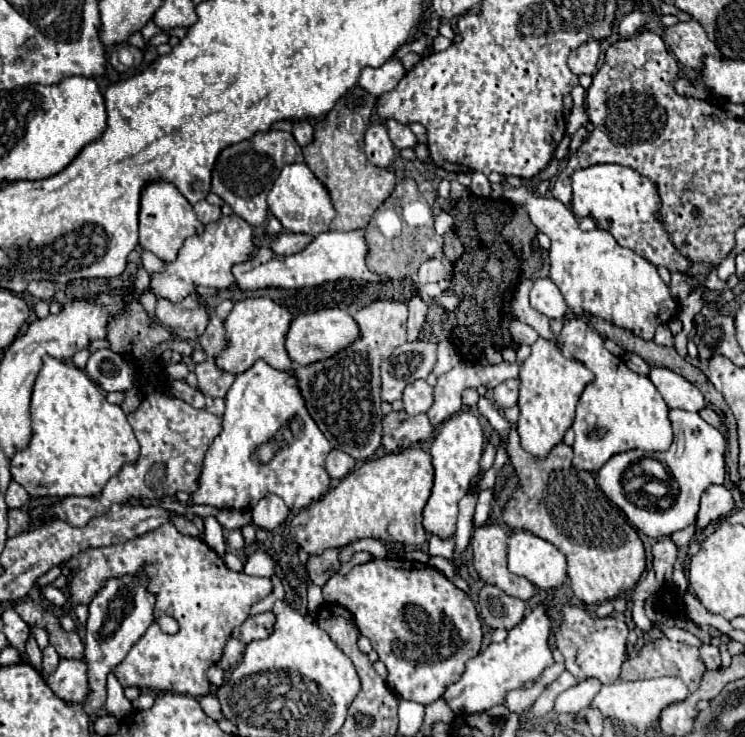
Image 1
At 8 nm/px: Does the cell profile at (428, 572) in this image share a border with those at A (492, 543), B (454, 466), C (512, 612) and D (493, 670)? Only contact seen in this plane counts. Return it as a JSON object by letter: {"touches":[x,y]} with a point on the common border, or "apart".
{"A":"apart","B":"apart","C":{"touches":[479,615]},"D":{"touches":[461,672]}}

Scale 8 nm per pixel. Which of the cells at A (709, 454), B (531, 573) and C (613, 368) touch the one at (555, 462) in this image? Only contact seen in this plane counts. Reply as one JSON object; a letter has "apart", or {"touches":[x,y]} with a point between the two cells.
{"A":{"touches":[613,504]},"B":{"touches":[552,544]},"C":{"touches":[575,466]}}

